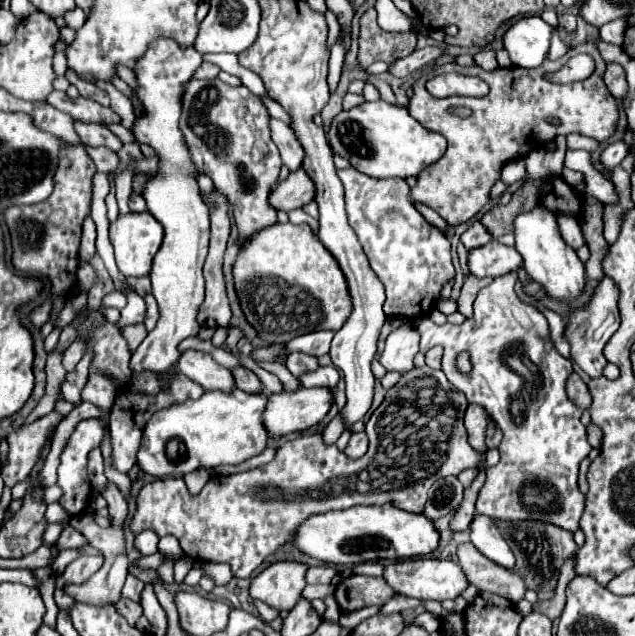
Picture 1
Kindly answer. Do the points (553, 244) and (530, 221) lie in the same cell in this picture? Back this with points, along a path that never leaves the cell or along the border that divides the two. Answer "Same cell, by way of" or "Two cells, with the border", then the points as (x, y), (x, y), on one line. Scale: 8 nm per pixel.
Same cell, by way of (544, 232)

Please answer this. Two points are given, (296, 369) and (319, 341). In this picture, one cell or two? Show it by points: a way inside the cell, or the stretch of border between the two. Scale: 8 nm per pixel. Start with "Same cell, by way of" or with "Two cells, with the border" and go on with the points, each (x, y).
Two cells, with the border (285, 356), (290, 355), (292, 352), (300, 351), (305, 352), (306, 354), (311, 354), (316, 358), (319, 358)

